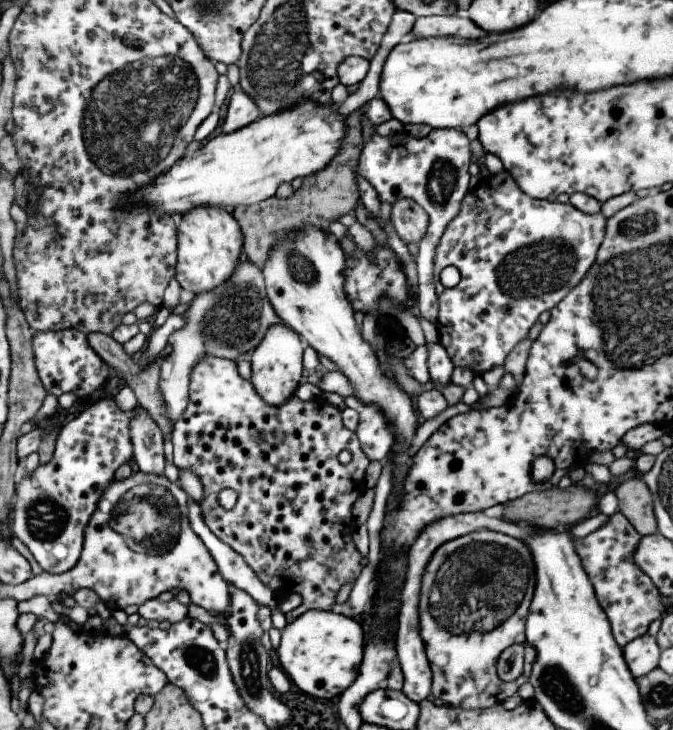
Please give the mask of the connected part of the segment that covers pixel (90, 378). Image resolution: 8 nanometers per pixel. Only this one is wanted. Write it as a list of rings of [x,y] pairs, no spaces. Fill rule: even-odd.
[[[68,329],[64,331],[35,332],[32,338],[34,346],[34,358],[37,374],[46,390],[47,394],[53,394],[60,397],[66,392],[74,392],[81,401],[84,397],[90,396],[98,388],[103,389],[108,382],[108,366],[100,356],[94,352],[88,343],[88,336],[80,330]]]

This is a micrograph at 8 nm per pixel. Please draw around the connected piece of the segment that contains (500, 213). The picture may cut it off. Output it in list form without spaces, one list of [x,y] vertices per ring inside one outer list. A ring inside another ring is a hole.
[[[504,170],[500,174],[490,175],[483,178],[478,187],[469,190],[468,194],[462,200],[460,212],[446,228],[446,232],[442,234],[438,248],[436,250],[435,266],[434,266],[434,285],[435,292],[439,301],[438,322],[436,329],[440,335],[439,344],[444,346],[450,360],[452,360],[453,368],[460,366],[472,371],[475,375],[484,374],[494,366],[503,366],[508,354],[518,345],[518,342],[529,336],[530,329],[539,320],[542,312],[552,310],[556,307],[574,286],[578,286],[578,282],[586,276],[586,272],[592,268],[598,250],[604,240],[607,218],[598,212],[598,214],[584,214],[572,206],[572,204],[561,204],[560,202],[548,202],[546,199],[534,199],[527,196],[518,188],[517,182],[514,181],[510,174]],[[448,266],[454,266],[460,271],[462,279],[455,288],[444,288],[440,281],[442,270]]]

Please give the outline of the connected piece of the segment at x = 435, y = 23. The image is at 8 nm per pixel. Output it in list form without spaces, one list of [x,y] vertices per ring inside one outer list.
[[[458,14],[420,16],[415,21],[411,34],[415,39],[454,37],[471,41],[488,36],[469,17],[460,17]]]

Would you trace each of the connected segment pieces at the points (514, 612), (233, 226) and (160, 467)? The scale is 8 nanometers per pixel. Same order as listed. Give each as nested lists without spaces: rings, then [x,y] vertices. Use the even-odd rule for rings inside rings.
[[[483,529],[446,542],[434,552],[434,556],[426,564],[426,572],[422,578],[419,634],[433,676],[431,694],[436,700],[442,700],[444,705],[455,709],[486,710],[503,703],[506,698],[516,694],[522,684],[529,682],[536,650],[526,643],[525,625],[528,606],[535,589],[534,562],[528,546],[506,534]],[[498,614],[506,614],[506,618],[500,620]],[[514,644],[524,646],[523,672],[516,680],[503,682],[498,677],[496,664],[500,654]]]
[[[198,206],[177,219],[178,256],[175,280],[182,289],[196,294],[206,294],[210,290],[228,282],[244,258],[244,234],[231,211],[218,206]]]
[[[136,407],[136,414],[130,420],[130,441],[138,468],[144,474],[164,475],[168,462],[164,457],[164,440],[158,424],[152,416]]]

